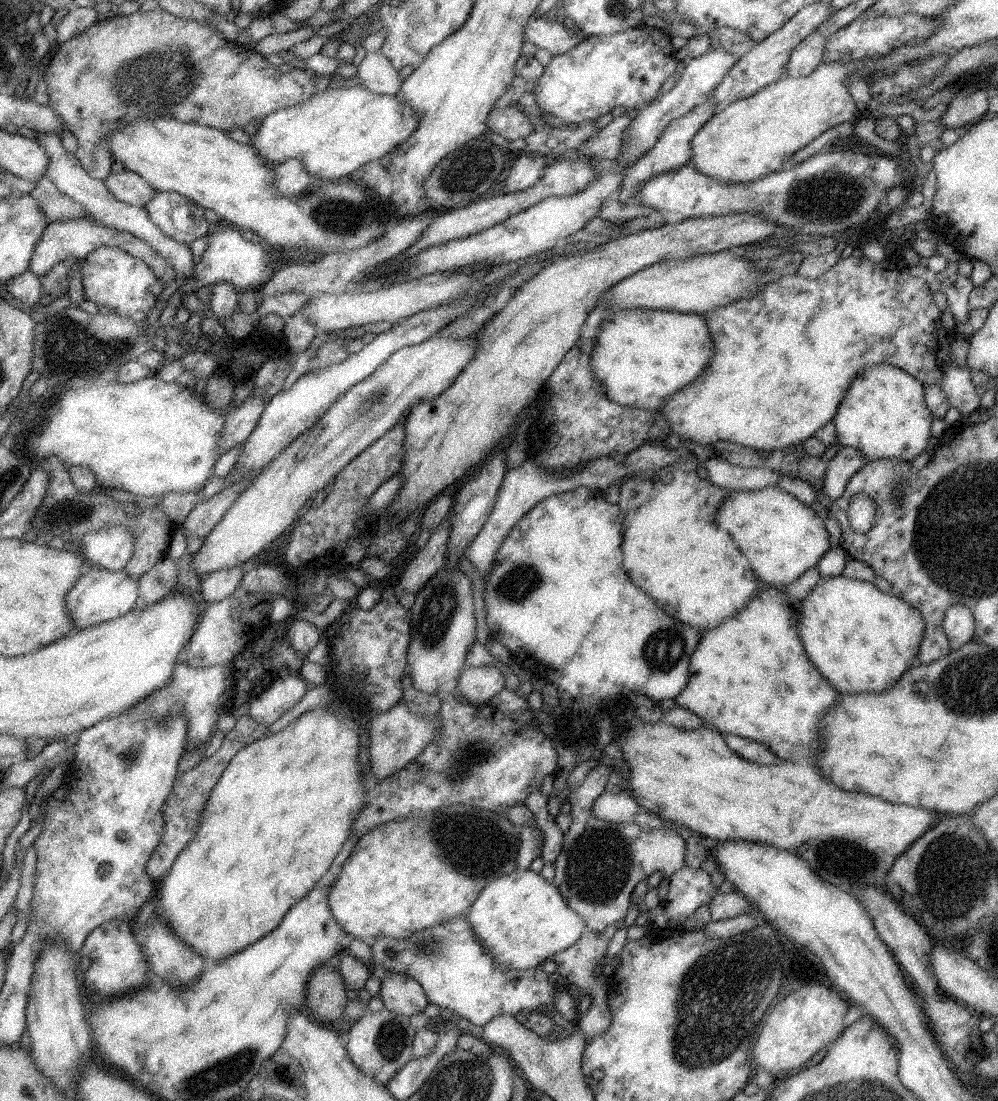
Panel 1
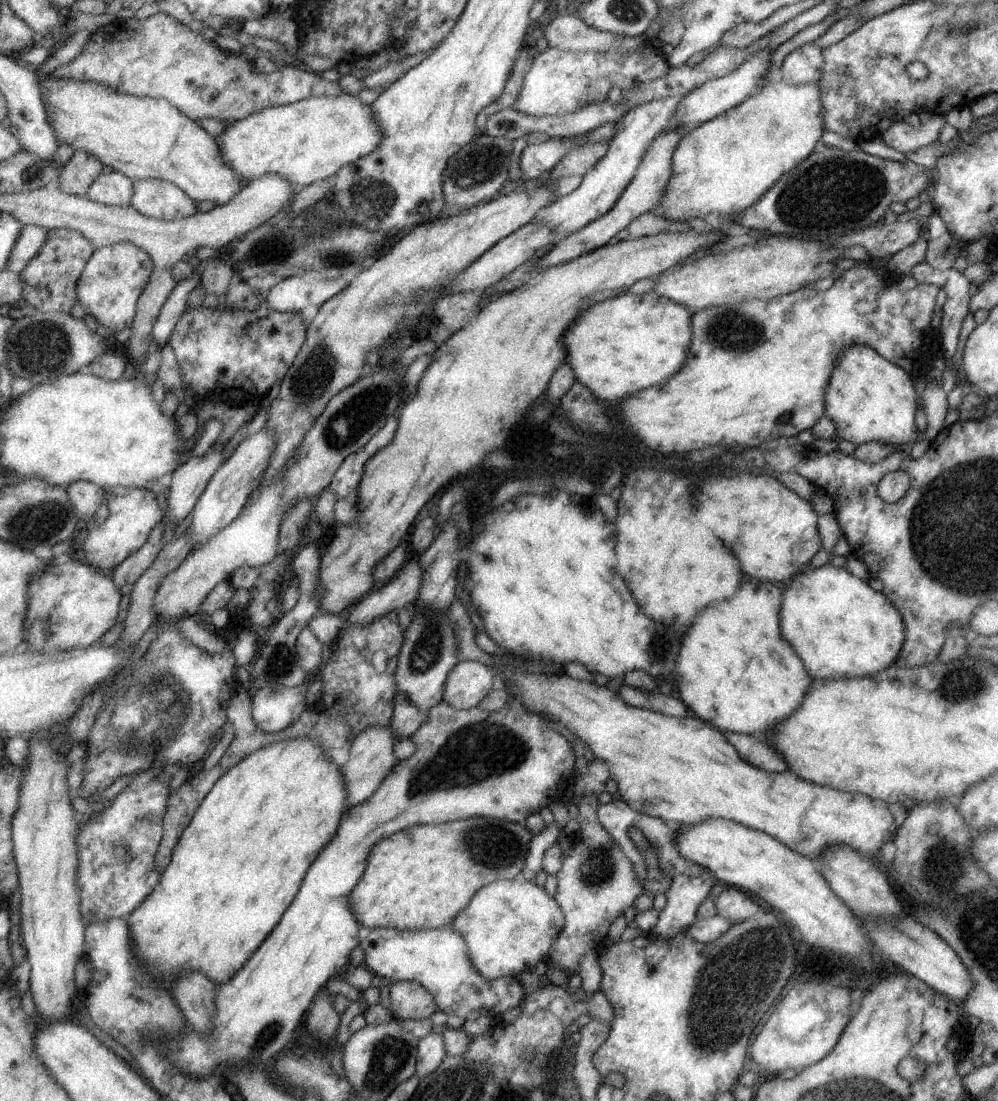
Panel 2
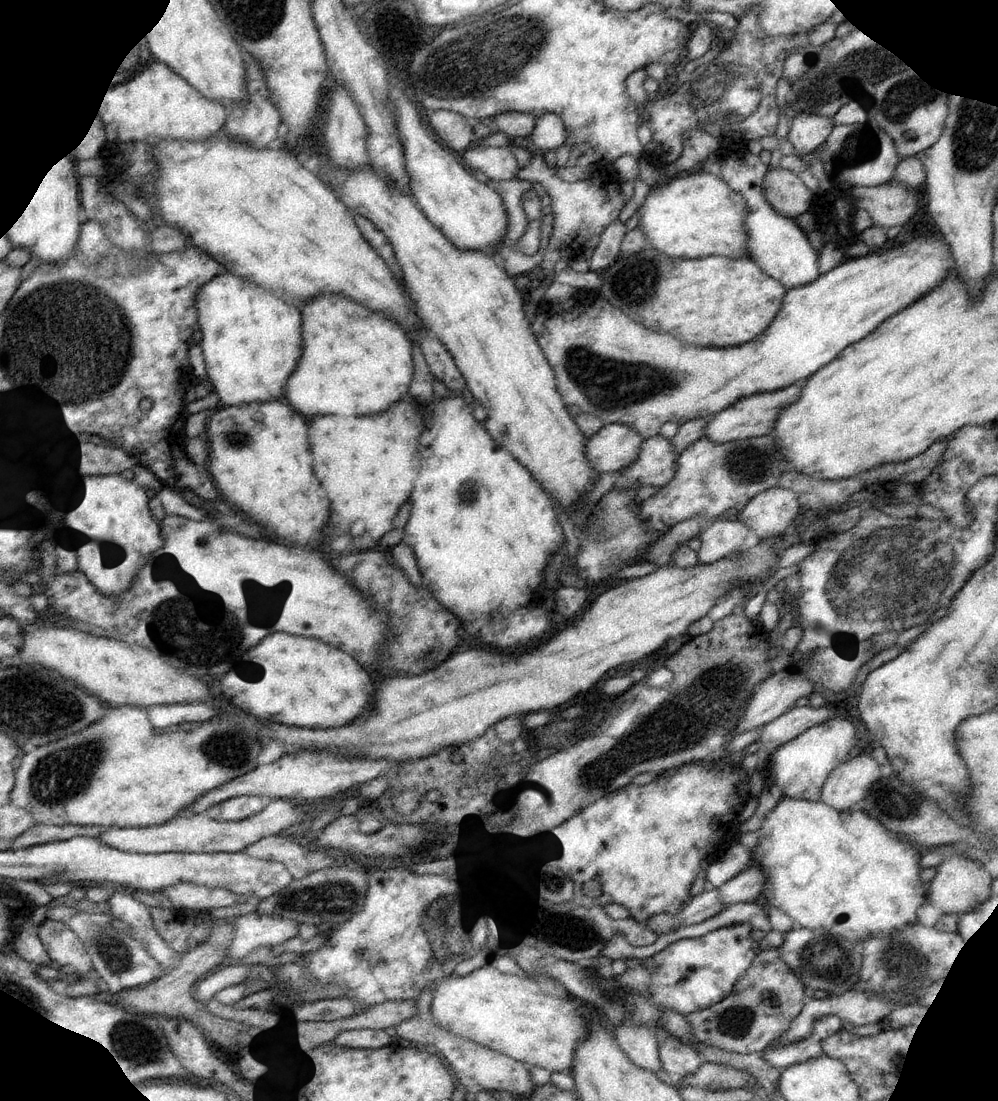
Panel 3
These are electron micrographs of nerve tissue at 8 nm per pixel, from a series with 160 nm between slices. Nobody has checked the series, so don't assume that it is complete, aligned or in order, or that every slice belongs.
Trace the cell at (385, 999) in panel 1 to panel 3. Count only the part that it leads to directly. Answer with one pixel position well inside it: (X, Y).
(785, 192)

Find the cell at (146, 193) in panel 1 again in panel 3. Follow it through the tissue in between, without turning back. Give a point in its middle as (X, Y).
(678, 1059)

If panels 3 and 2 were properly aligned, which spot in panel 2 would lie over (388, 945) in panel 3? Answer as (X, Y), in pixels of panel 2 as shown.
(408, 151)

